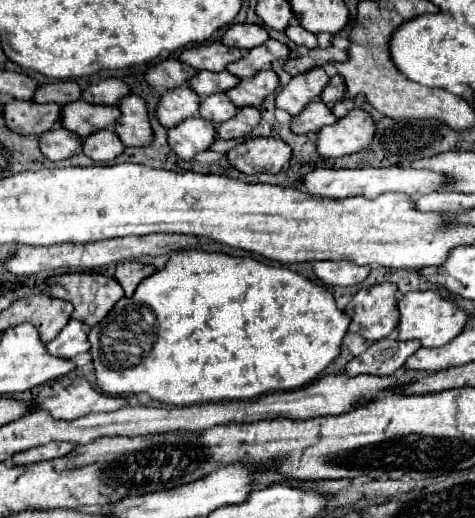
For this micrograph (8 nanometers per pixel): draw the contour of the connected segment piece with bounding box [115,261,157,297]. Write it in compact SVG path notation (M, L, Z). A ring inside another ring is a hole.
M129 261L129 263L119 263L115 269L115 279L119 281L119 285L125 289L125 297L131 297L133 291L137 289L137 285L153 275L157 269L153 265L145 265L145 263L137 263L137 261Z

